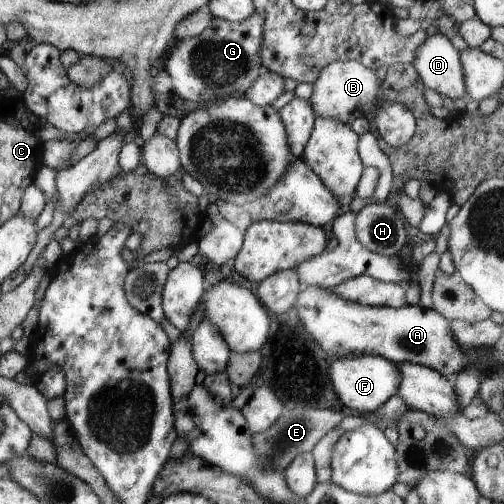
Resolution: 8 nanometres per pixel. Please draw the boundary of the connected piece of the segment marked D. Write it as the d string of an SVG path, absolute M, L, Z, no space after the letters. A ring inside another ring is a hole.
M441 33L427 36L416 49L412 64L426 88L452 100L464 96L464 73L459 51L448 37Z

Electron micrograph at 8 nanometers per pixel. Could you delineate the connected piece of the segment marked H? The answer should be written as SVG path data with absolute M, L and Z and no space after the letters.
M388 201L366 204L355 218L357 238L368 250L396 257L406 244L404 218Z

